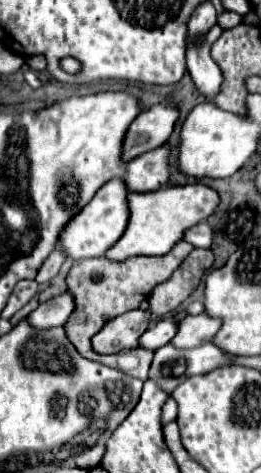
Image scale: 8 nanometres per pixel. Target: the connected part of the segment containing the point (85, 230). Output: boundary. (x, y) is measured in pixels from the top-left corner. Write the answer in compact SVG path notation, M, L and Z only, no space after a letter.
M121 178L109 180L109 184L105 184L105 188L101 188L101 192L97 192L97 196L93 196L91 204L87 208L83 208L79 212L79 216L75 216L67 224L65 232L61 232L61 244L63 244L63 250L71 258L83 260L83 258L103 256L123 236L127 222L129 222L127 192L129 190Z

